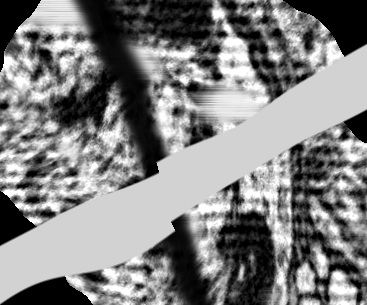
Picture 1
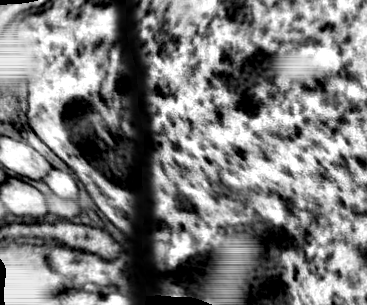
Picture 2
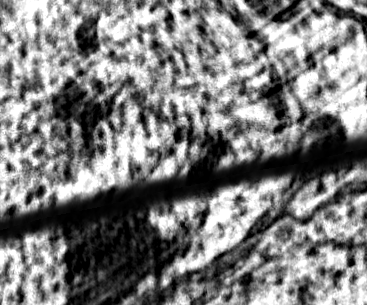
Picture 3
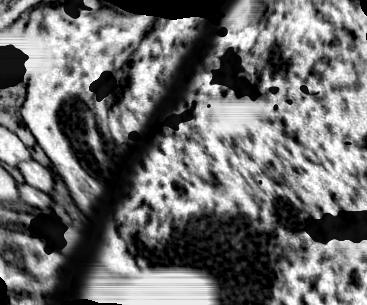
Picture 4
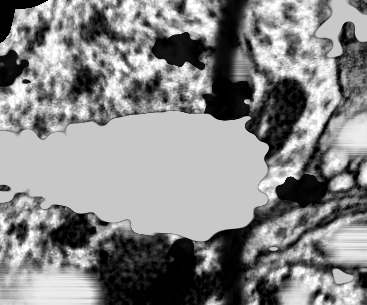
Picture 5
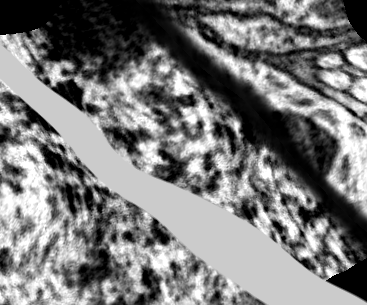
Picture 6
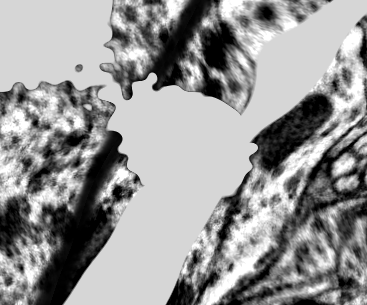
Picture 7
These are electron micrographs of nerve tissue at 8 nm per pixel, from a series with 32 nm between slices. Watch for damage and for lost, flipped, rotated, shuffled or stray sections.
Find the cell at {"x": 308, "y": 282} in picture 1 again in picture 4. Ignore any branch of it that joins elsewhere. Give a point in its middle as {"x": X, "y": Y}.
{"x": 36, "y": 174}

